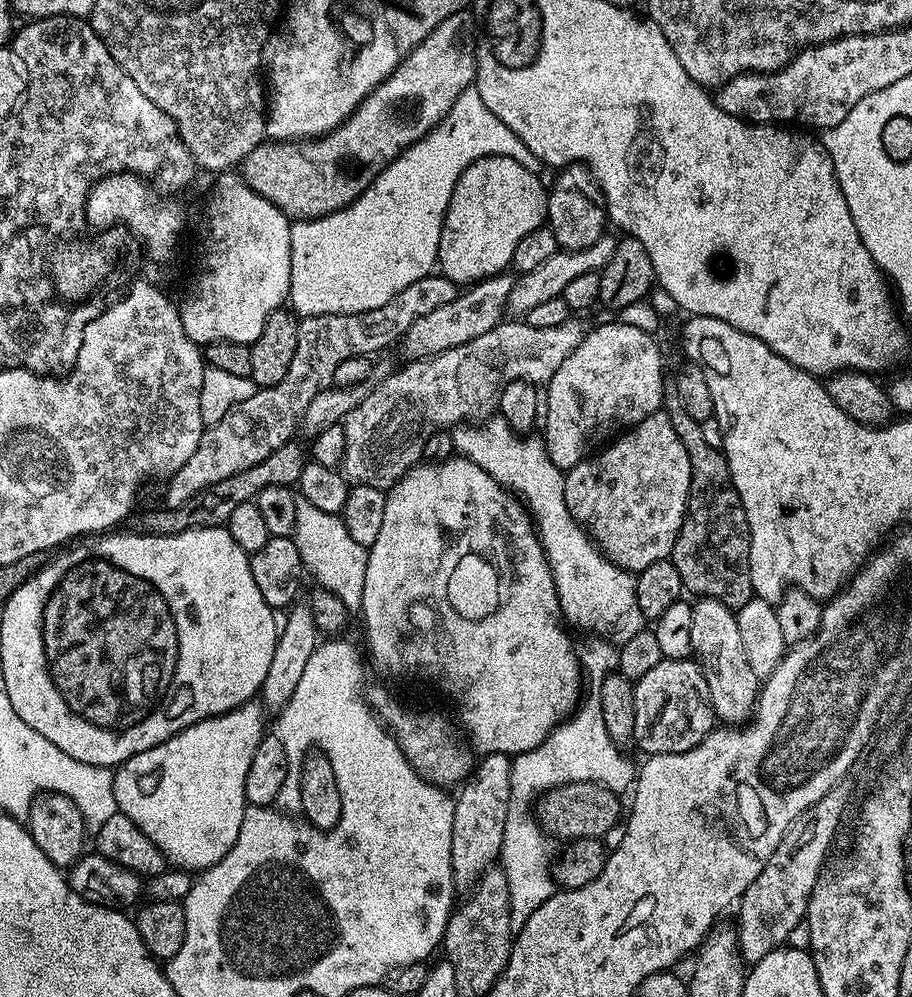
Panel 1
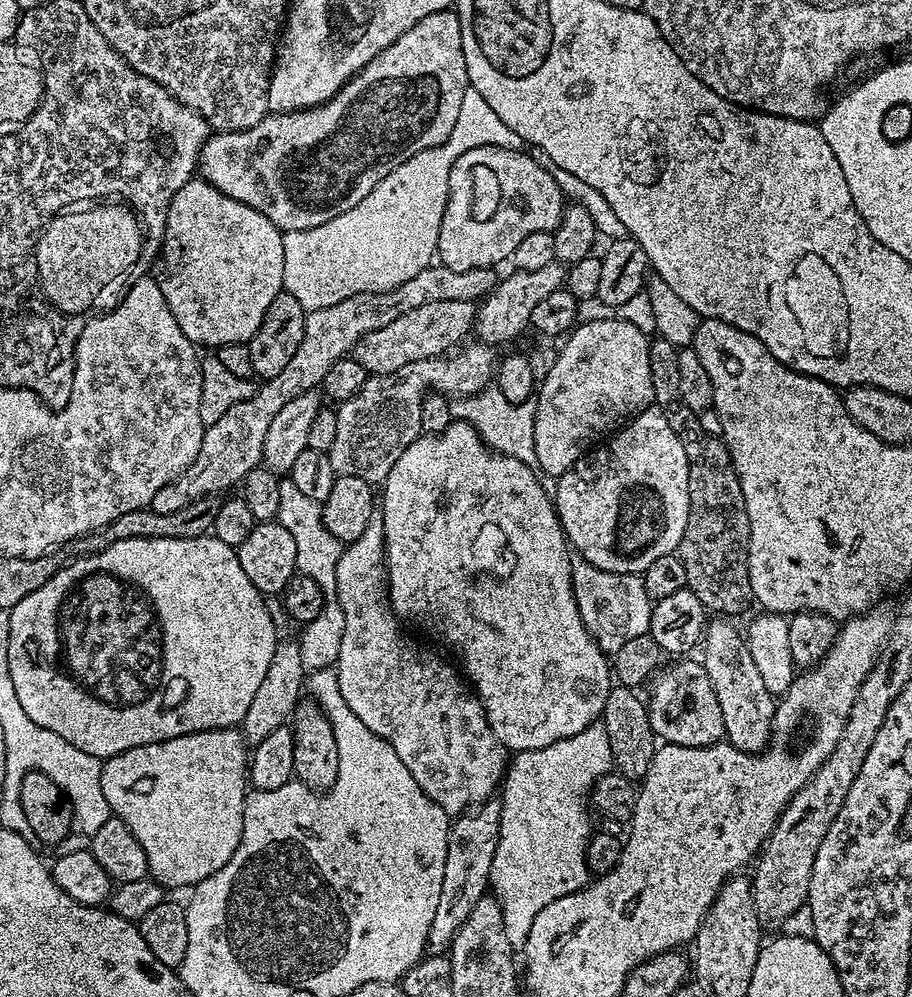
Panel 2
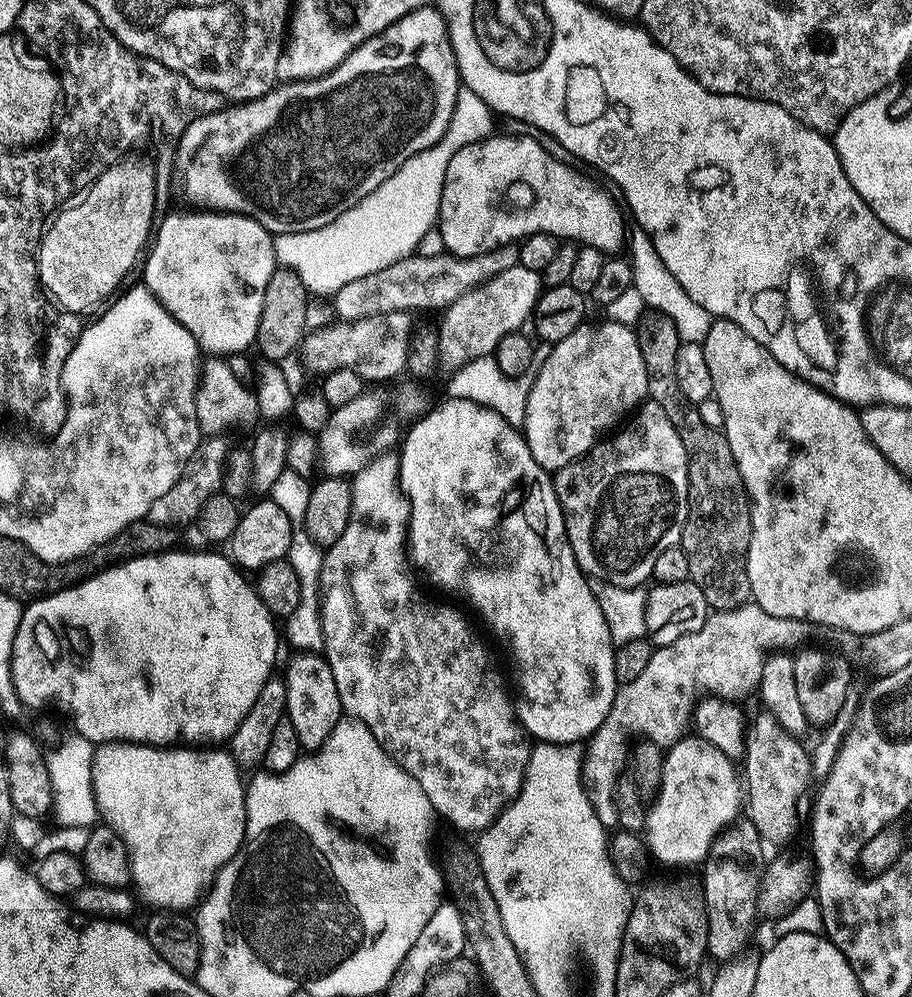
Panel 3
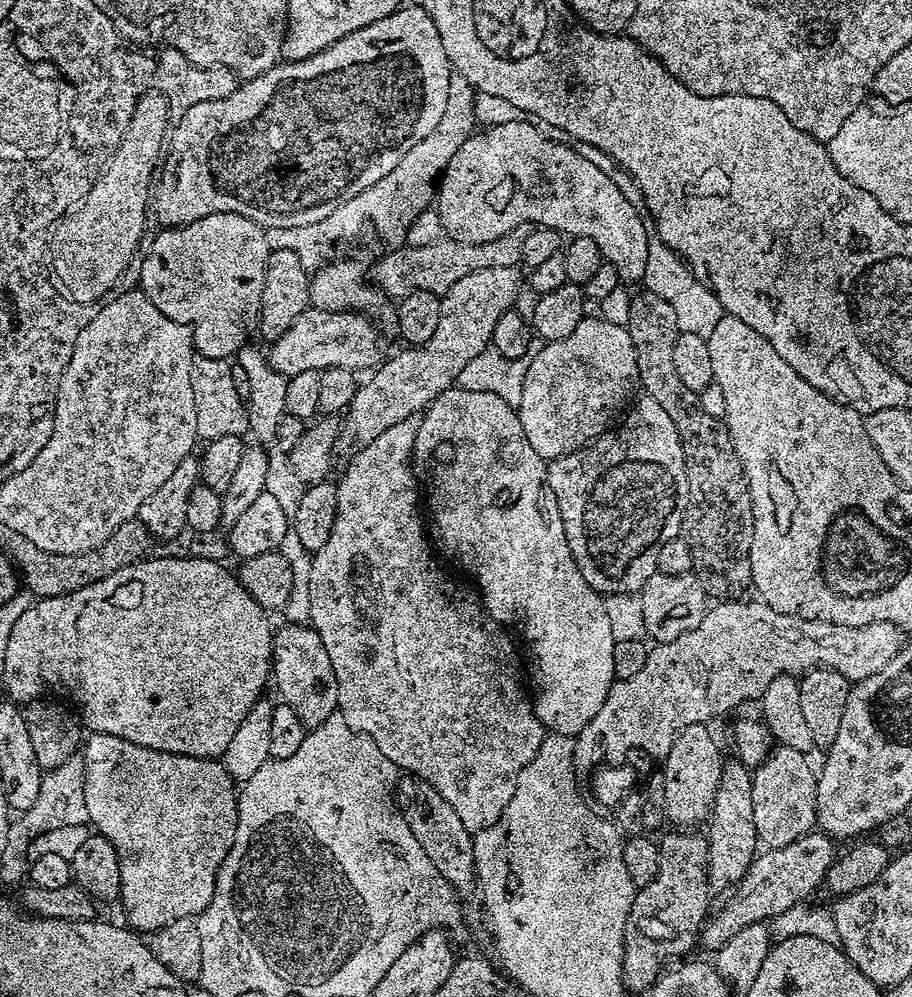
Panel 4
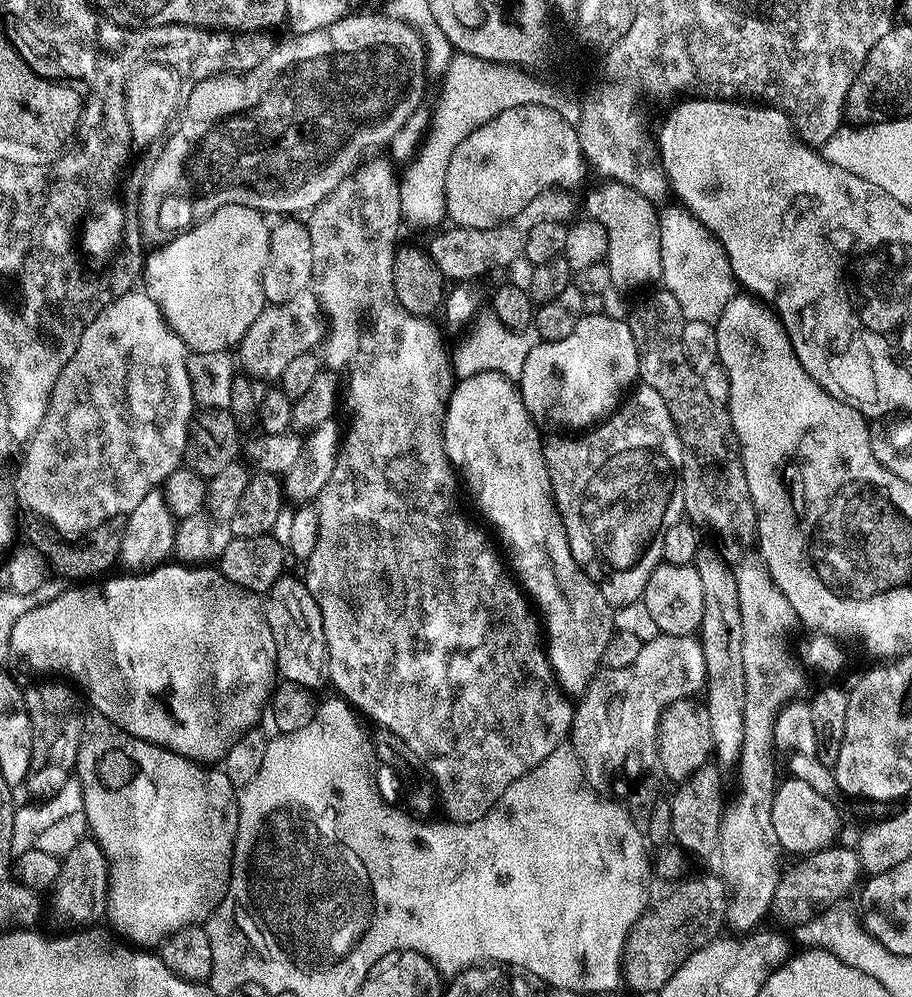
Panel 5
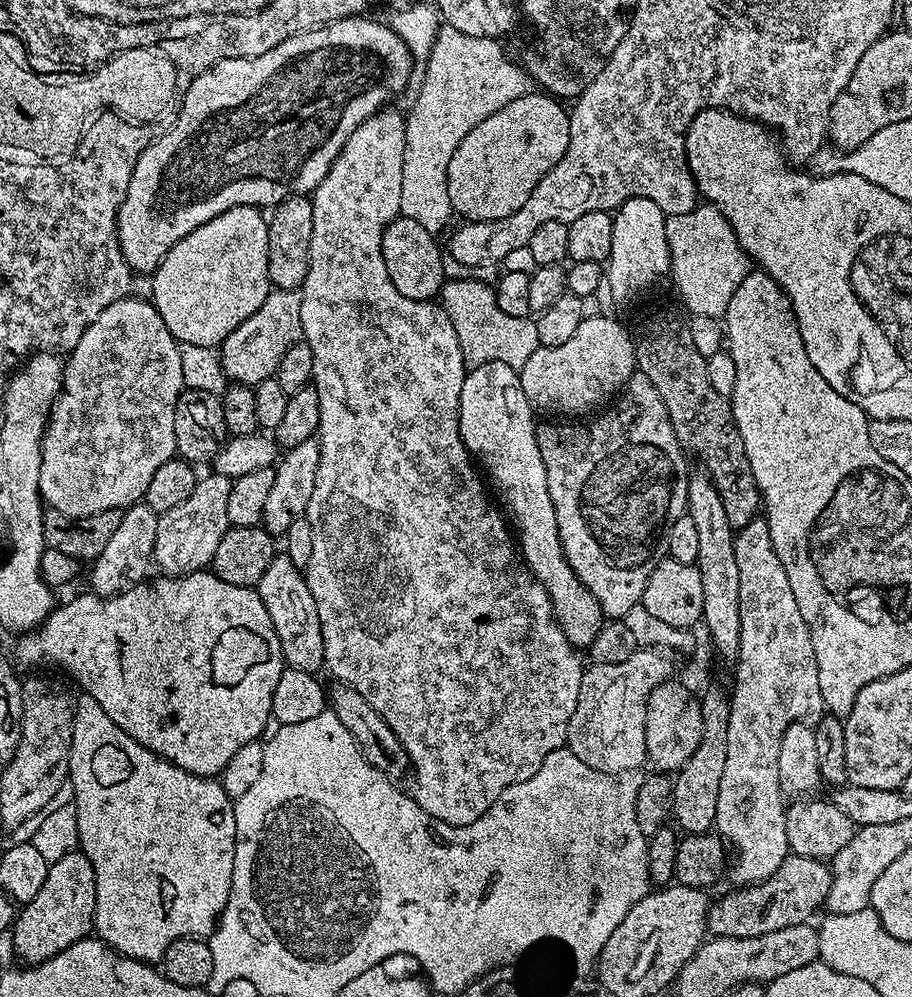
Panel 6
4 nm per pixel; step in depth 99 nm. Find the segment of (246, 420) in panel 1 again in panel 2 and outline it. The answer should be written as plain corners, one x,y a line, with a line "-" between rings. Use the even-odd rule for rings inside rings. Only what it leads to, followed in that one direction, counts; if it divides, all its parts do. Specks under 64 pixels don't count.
429,266
402,286
392,289
392,304
385,308
380,304
367,304
364,298
353,298
334,306
319,308
316,312
308,312
304,318
302,346
298,346
298,354
290,358
290,366
286,366
286,370
282,370
282,374
273,380
261,383
250,399
238,402
226,410
218,422
205,427
202,446
198,446
198,458
190,462
188,469
178,479
162,486
162,490
154,494
150,505
152,511
174,514
174,510
182,510
182,506
190,506
190,502
198,502
204,496
216,496
235,484
237,487
246,473
261,467
262,442
266,442
266,430
270,430
274,414
278,414
278,410
282,410
290,398
305,391
306,386
316,386
323,382
326,370
330,370
334,362
345,359
363,336
386,326
406,310
426,306
426,302
480,302
496,287
496,272
495,267
459,272
443,266

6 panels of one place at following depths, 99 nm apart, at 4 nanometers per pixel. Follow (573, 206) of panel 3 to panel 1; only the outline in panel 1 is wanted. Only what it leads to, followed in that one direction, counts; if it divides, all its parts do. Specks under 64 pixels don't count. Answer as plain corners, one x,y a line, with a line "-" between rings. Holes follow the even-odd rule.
483,156
481,160
475,160
458,178
444,215
436,255
439,275
453,280
457,286
471,286
491,276
501,275
512,263
514,246
518,246
518,242
526,238
530,230
545,227
549,189
544,188
540,178
537,173
526,170
522,162
514,162
514,158
509,156

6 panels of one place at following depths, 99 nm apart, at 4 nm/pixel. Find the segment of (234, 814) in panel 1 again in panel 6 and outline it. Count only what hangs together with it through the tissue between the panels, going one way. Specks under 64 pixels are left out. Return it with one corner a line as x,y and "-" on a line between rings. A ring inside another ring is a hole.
87,694
77,695
72,709
72,749
68,755
68,780
72,792
76,813
78,814
78,848
84,853
85,858
94,866
94,878
96,879
96,919
94,921
94,932
105,944
110,945
115,952
121,956
129,956
135,960
145,962
163,961
170,942
178,942
178,938
187,936
199,936
201,938
211,937
216,931
216,925
221,914
224,913
226,902
230,898
230,886
234,874
234,850
236,849
236,827
234,826
234,810
236,809
233,797
226,794
219,779
207,776
195,776
186,770
182,770
169,760
154,755
146,746
134,742
126,730
122,730
94,702
94,698

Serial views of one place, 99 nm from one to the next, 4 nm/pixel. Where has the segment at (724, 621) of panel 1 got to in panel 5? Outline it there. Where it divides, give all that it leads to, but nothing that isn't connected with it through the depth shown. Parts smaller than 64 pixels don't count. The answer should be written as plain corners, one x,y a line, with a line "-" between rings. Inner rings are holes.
793,778
781,779
772,794
772,820
781,849
788,852
817,854
837,843
842,827
840,812
829,797
818,794
806,782

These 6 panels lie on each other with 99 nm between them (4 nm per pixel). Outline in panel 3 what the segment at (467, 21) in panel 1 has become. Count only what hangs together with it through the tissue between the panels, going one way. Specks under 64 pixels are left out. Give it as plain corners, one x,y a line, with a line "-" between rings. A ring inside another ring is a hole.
429,6
426,8
419,8
410,14
406,14
402,18
398,18
398,22
394,22
386,30
382,30
377,36
372,36
362,46
358,46
346,57
339,66
332,72
328,72
325,76
317,77
314,80
306,80
303,82
284,82
279,86
267,92
262,98
252,100
249,102
239,103
237,106
224,106
221,112
212,112
209,116
200,116
197,120
193,119
185,130
184,135
180,137
176,147
176,164
174,163
175,171
178,173
178,180
180,176
180,184
188,191
188,196
193,200
193,205
203,205
205,209
215,210
221,214
235,214
237,216
248,216
251,220
257,220
267,232
279,234
281,232
305,232
306,230
318,230
318,226
326,226
326,222
334,222
334,218
338,218
338,214
342,214
346,210
350,210
350,206
354,206
362,198
366,198
366,194
370,194
370,190
374,190
378,186
382,186
382,182
386,182
386,178
390,178
390,174
394,174
394,170
398,170
398,166
402,166
402,162
406,162
406,158
410,158
414,154
418,154
422,150
426,150
430,146
434,146
442,138
442,134
446,134
446,130
450,126
450,118
454,114
454,102
458,90
462,87
460,78
460,71
456,65
456,55
452,49
452,43
448,37
448,23
444,21
444,16
439,10
439,7

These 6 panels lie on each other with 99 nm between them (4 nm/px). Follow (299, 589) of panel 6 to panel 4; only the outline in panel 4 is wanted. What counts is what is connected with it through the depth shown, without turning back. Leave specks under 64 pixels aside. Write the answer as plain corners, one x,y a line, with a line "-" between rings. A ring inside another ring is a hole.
286,622
281,628
275,629
272,638
272,670
271,679
276,680
276,688
281,692
283,703
291,705
302,722
305,729
318,727
326,718
330,718
337,711
338,682
334,678
334,662
330,662
330,654
326,654
326,646
322,642
320,633
304,622

